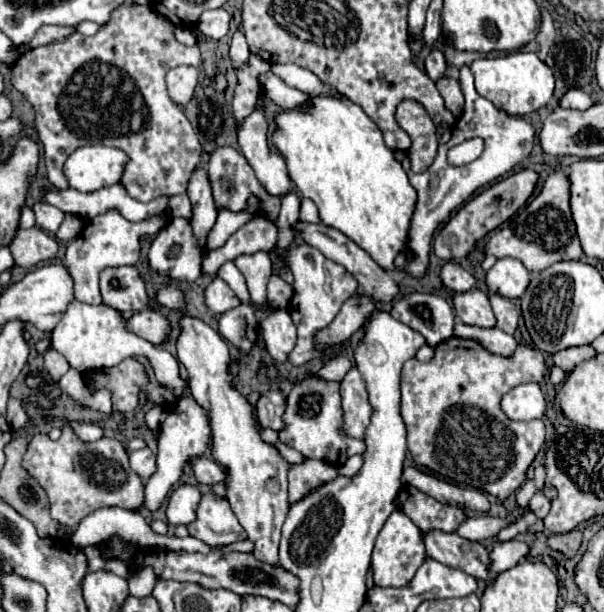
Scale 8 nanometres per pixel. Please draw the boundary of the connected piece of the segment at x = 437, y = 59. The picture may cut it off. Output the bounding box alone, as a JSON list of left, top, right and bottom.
[424,48,446,80]

